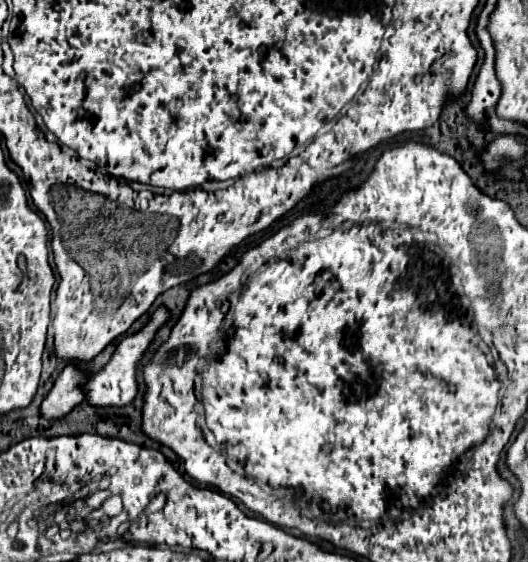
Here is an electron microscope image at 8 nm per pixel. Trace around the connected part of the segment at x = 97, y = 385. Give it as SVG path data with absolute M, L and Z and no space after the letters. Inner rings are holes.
M158 308L158 310L152 314L150 322L148 322L140 332L136 332L136 334L132 334L132 336L126 336L126 338L118 344L118 348L116 348L112 360L110 360L100 372L96 372L96 374L90 378L90 384L86 384L86 396L88 396L88 402L90 402L90 404L94 404L94 406L126 406L126 404L130 404L130 402L134 400L134 396L136 396L136 392L138 392L136 370L138 370L140 362L142 362L142 356L144 356L144 352L146 352L146 348L148 348L148 344L150 344L150 340L152 340L152 336L154 336L154 332L158 330L158 326L162 326L162 324L168 320L168 316L170 316L170 314L168 314L166 308Z

